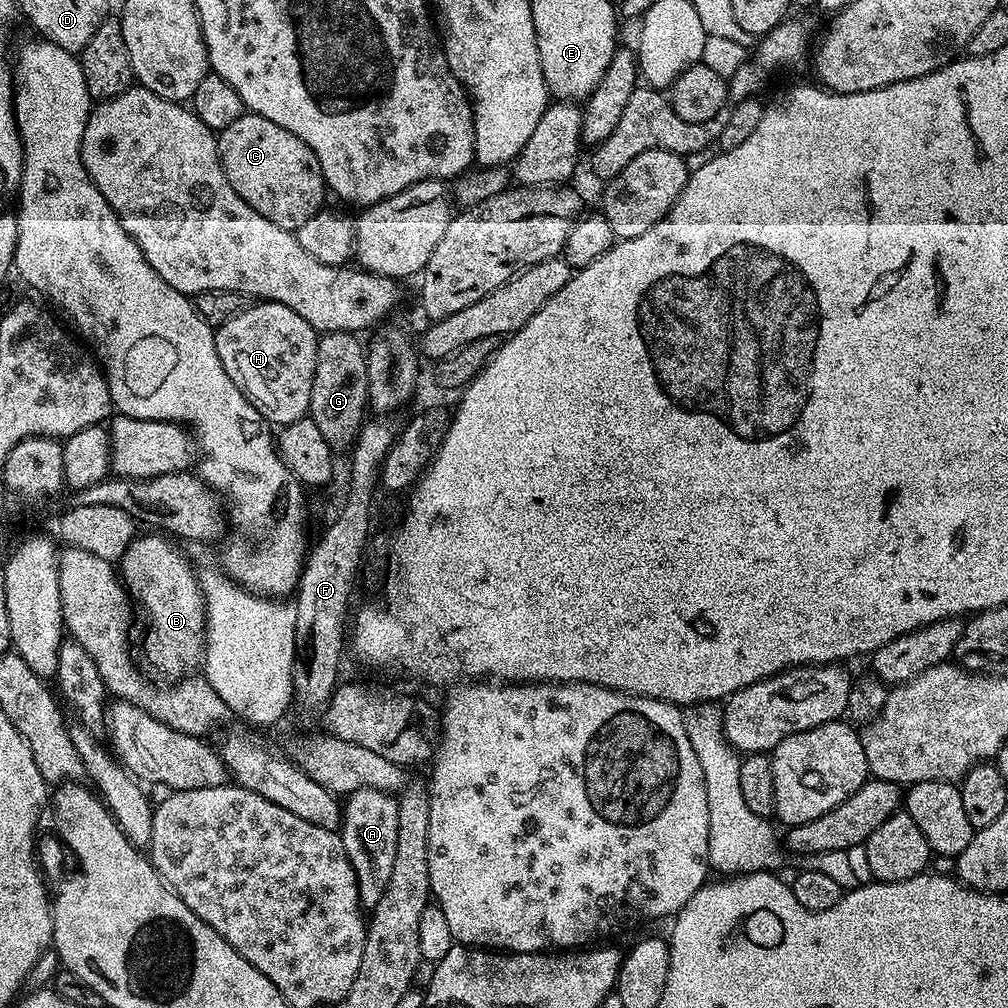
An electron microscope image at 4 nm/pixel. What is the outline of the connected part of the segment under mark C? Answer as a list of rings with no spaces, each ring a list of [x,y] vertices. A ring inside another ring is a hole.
[[[245,114],[218,133],[222,170],[238,195],[262,218],[295,230],[325,207],[326,185],[314,150],[265,116]]]

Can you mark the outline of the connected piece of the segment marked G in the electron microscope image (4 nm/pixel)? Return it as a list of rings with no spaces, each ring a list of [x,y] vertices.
[[[323,333],[316,345],[314,381],[309,416],[333,451],[349,449],[356,441],[367,409],[368,375],[365,345],[355,333]]]

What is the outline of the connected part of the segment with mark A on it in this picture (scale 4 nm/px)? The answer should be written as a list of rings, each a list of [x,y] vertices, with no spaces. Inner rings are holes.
[[[363,788],[348,793],[342,804],[342,823],[338,829],[342,842],[346,846],[346,858],[354,866],[358,878],[358,894],[365,909],[375,908],[378,898],[386,894],[386,882],[390,882],[390,870],[394,870],[394,850],[398,848],[398,799],[391,792]]]

